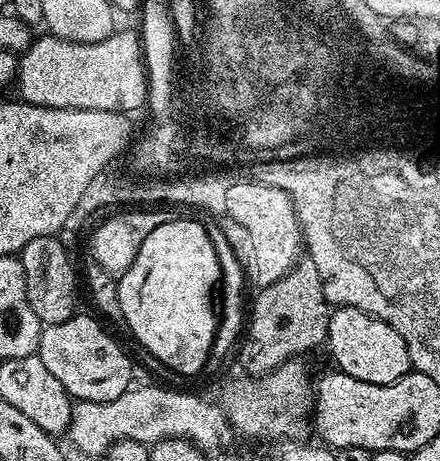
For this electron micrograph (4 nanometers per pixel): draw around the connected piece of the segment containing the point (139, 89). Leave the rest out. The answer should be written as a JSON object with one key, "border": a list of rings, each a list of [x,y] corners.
{"border":[[[117,29],[98,43],[76,43],[51,34],[31,41],[18,61],[16,92],[27,104],[45,108],[112,110],[134,114],[147,103],[145,58],[139,33]]]}

